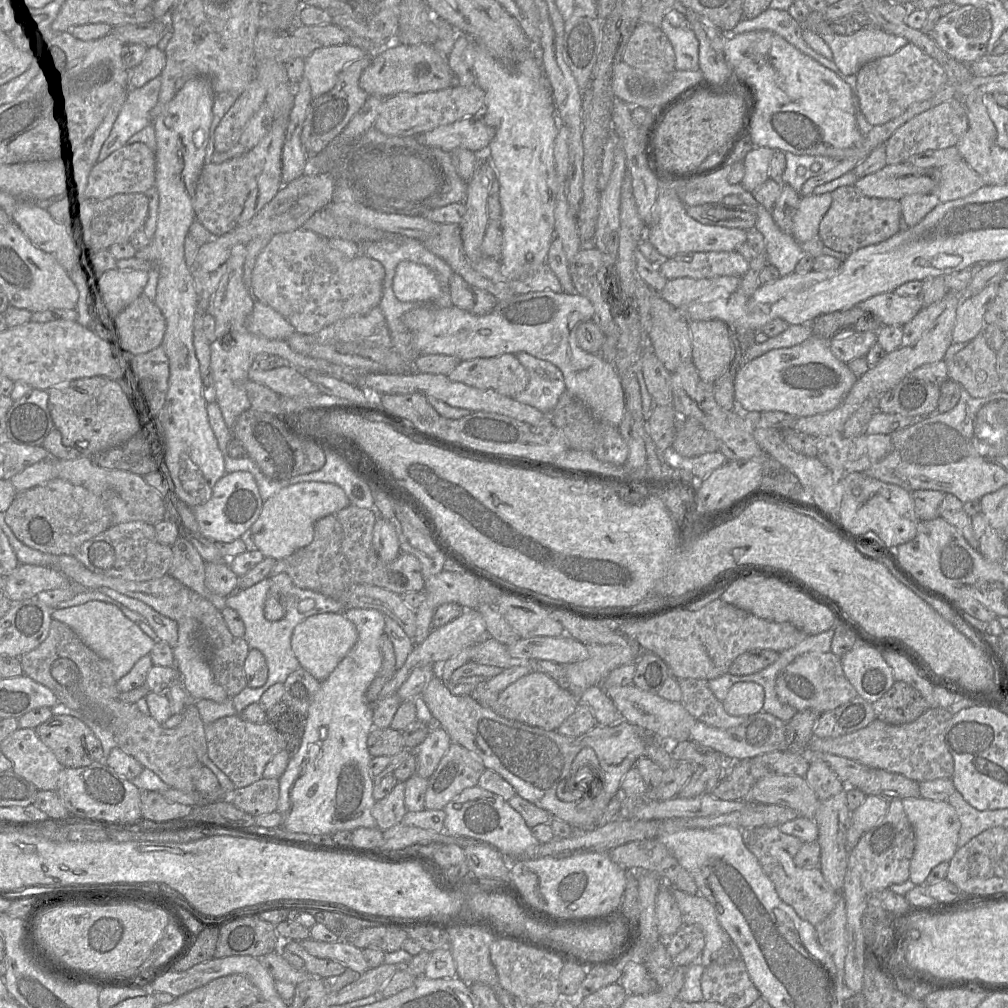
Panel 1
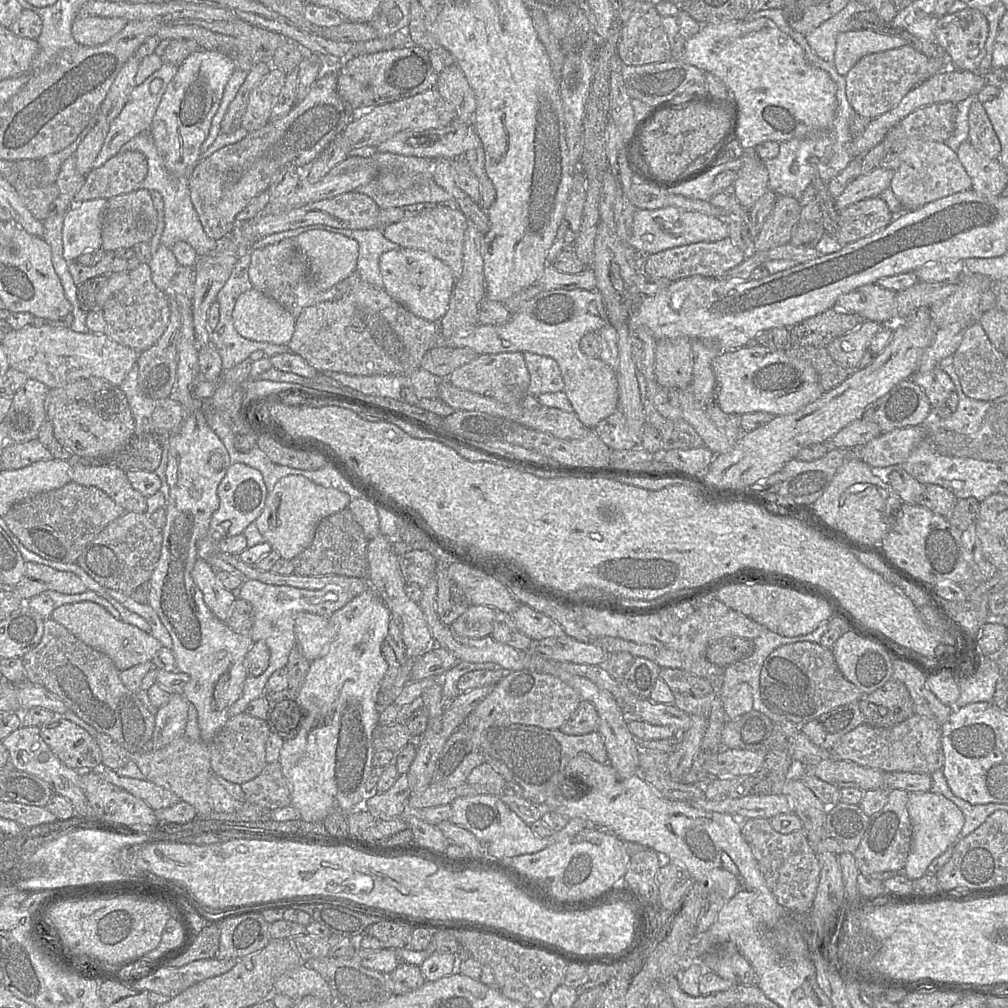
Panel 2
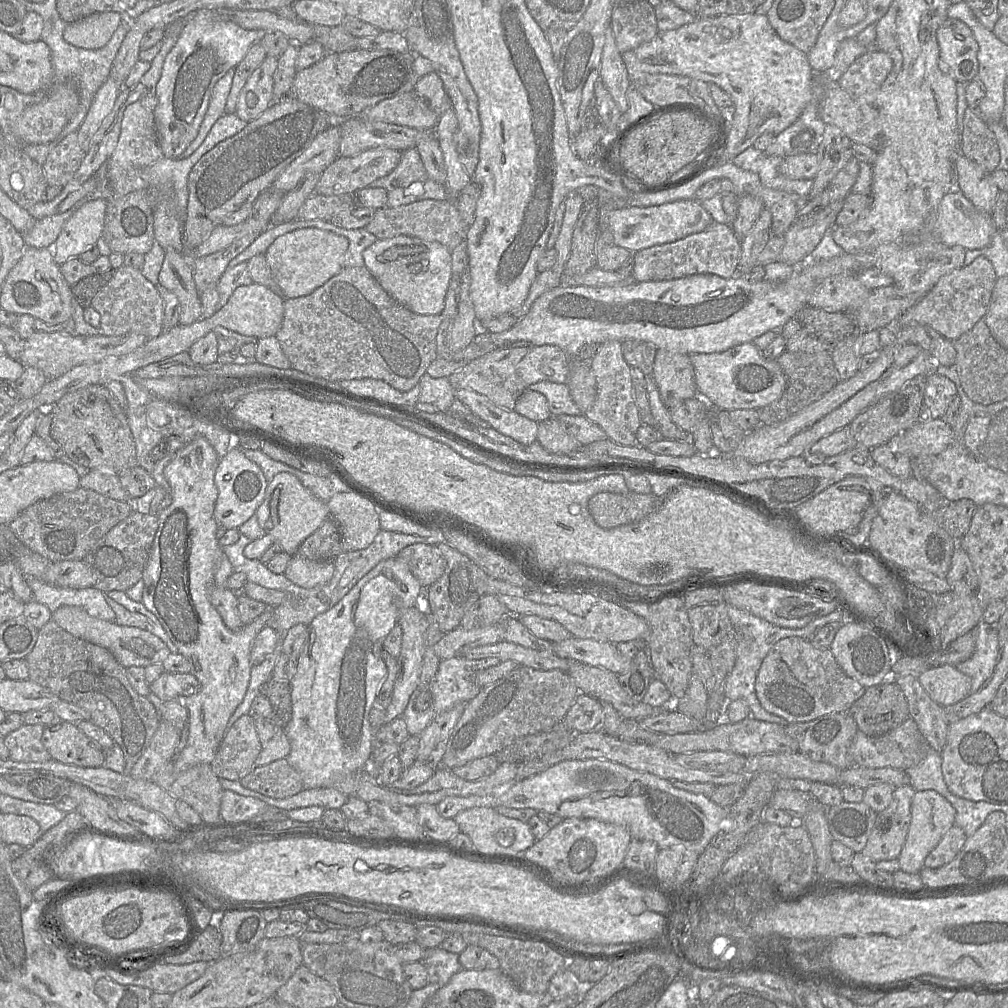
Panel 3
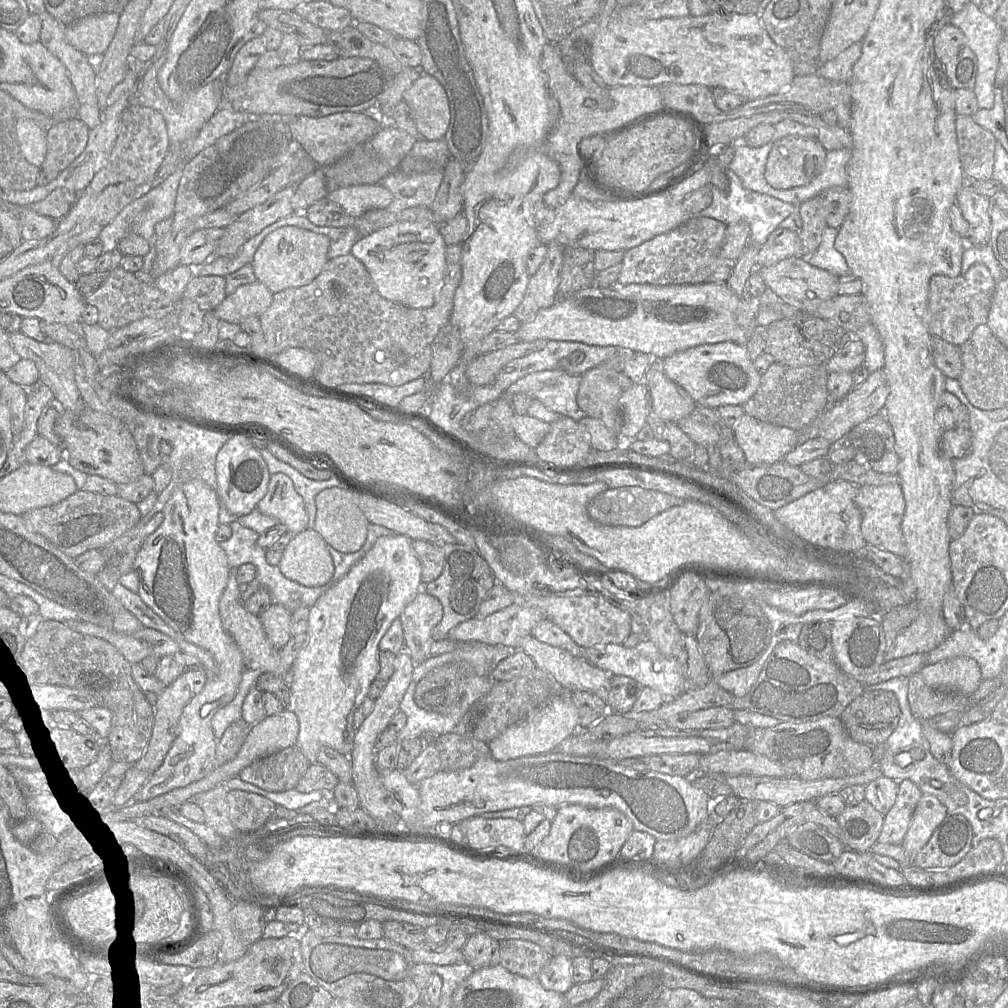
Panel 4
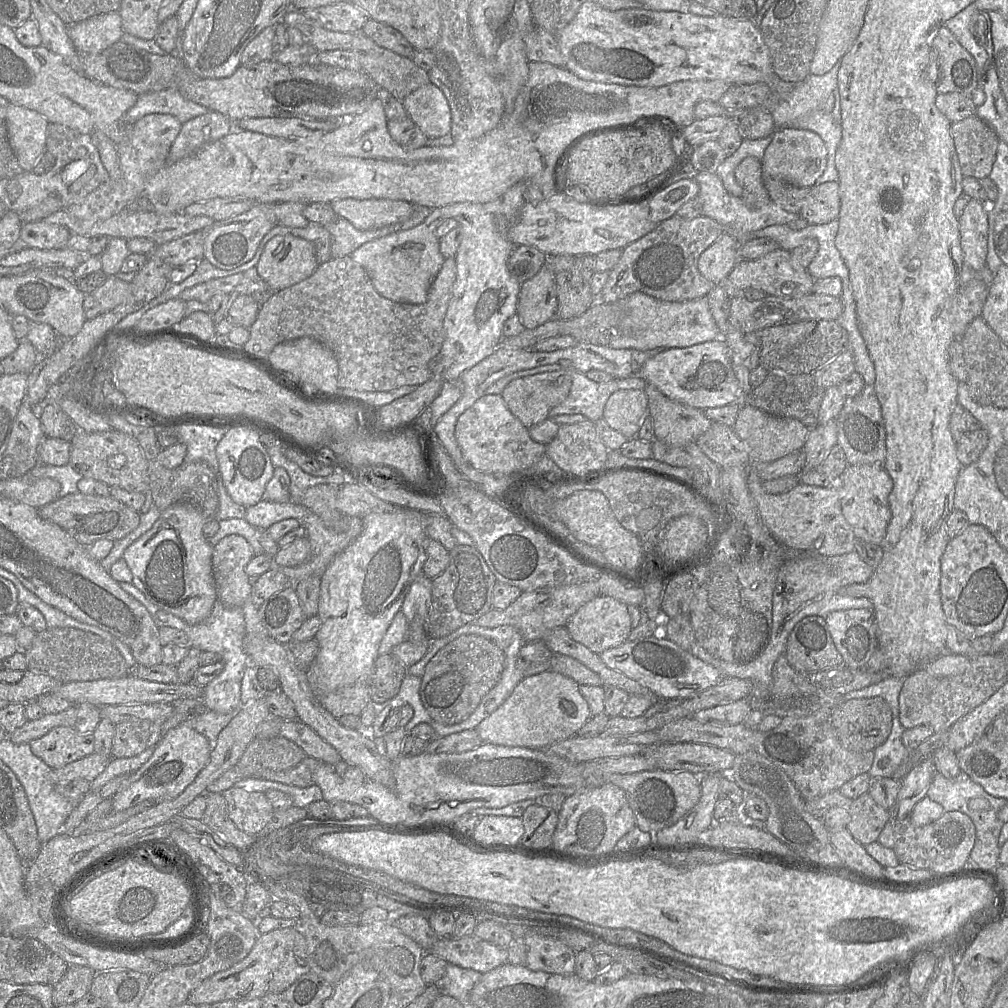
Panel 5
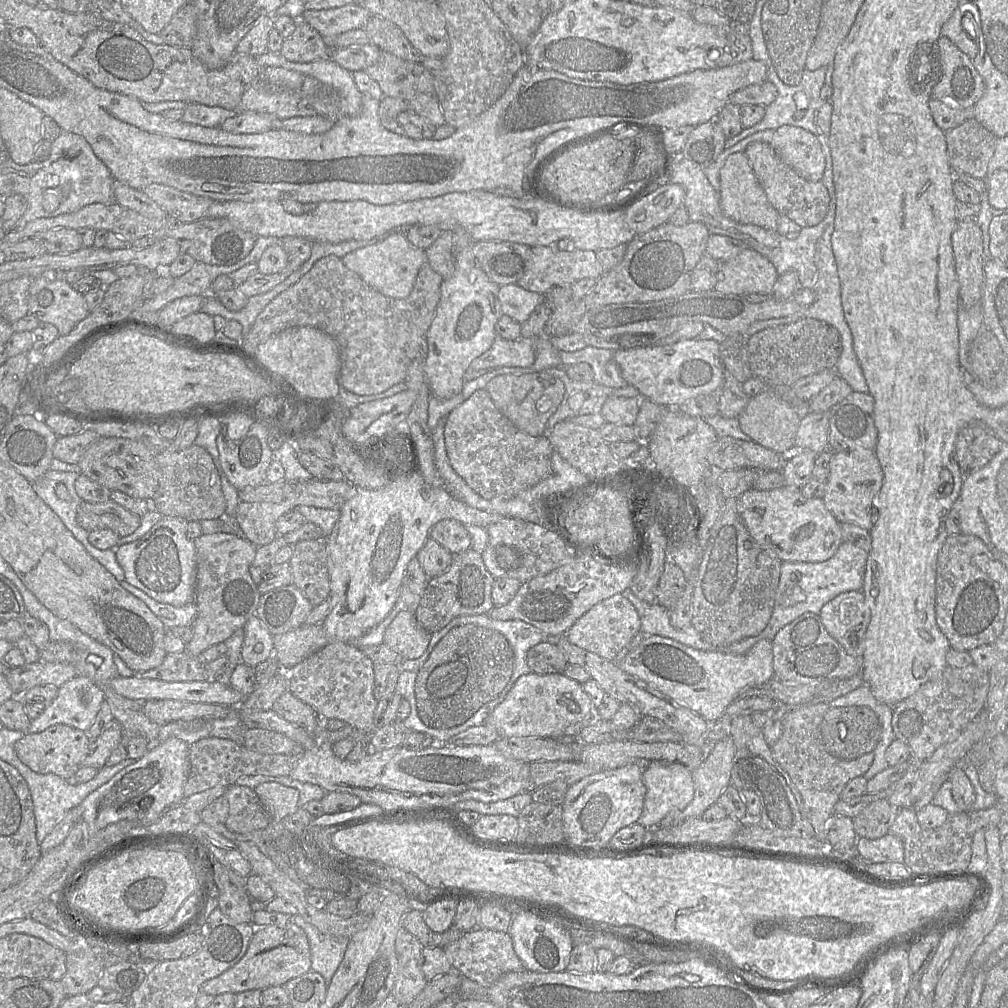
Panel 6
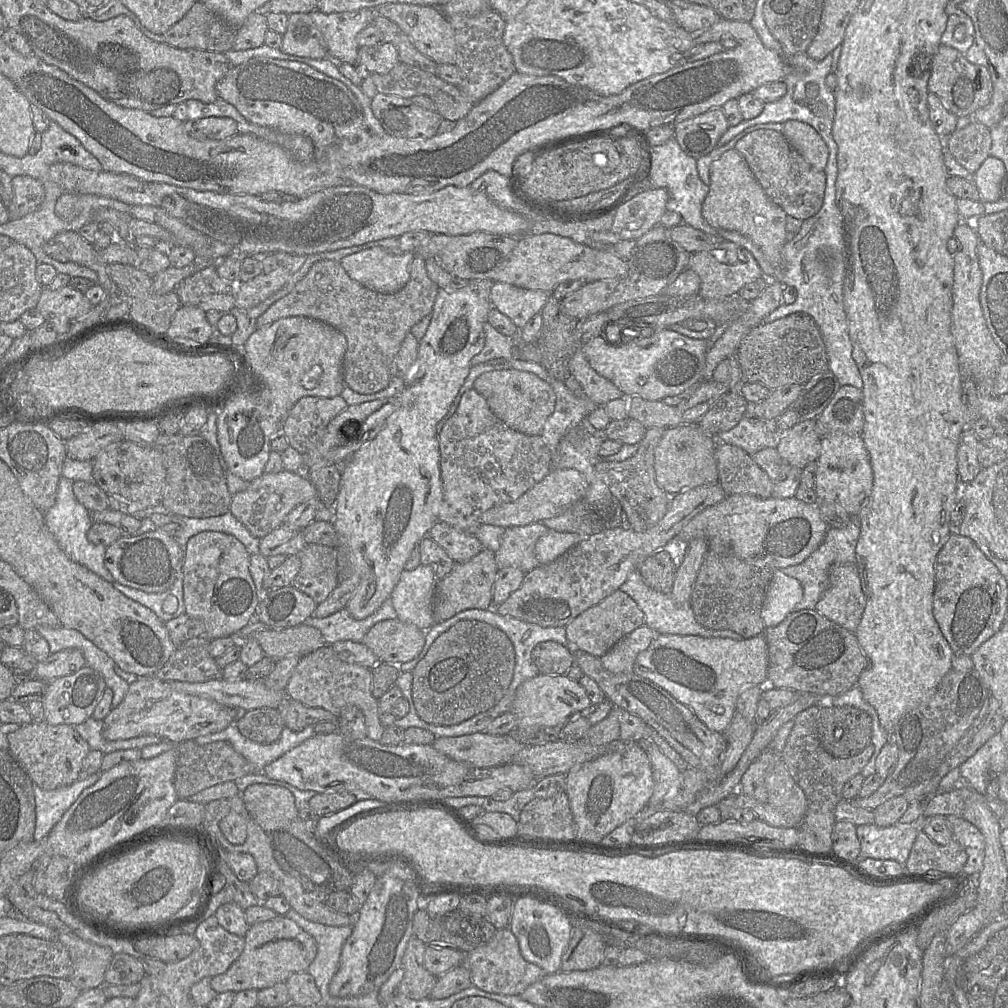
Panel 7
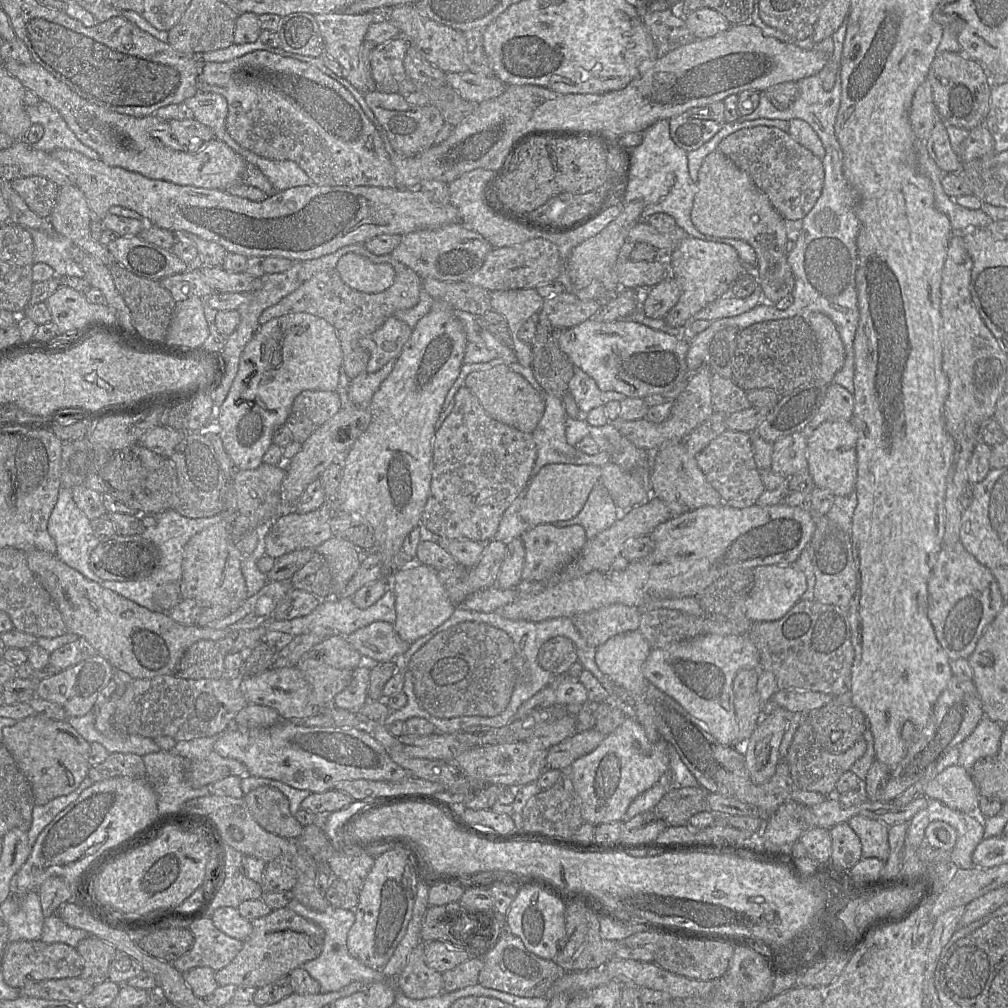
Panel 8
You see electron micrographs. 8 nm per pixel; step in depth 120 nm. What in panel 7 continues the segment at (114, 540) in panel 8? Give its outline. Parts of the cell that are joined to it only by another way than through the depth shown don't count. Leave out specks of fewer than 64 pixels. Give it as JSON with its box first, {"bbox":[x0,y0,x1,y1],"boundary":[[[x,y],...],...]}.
{"bbox":[104,528,182,593],"boundary":[[[160,528],[135,536],[120,536],[106,547],[104,565],[122,585],[148,593],[167,591],[182,568],[182,551],[175,539]]]}

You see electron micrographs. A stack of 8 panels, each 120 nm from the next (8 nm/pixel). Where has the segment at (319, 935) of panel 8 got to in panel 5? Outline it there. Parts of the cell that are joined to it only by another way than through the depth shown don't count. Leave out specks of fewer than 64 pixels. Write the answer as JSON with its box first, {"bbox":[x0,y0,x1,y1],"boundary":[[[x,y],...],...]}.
{"bbox":[187,927,310,1004],"boundary":[[[297,927],[272,930],[259,934],[249,954],[230,968],[206,978],[188,996],[187,1002],[213,1004],[225,1000],[252,1000],[267,994],[283,993],[299,977],[310,972],[307,944]]]}

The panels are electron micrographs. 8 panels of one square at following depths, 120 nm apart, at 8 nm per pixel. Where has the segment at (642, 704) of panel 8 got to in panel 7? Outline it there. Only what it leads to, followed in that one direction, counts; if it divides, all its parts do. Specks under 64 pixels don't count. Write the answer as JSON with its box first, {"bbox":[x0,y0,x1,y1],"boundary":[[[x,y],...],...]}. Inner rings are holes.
{"bbox":[600,625,681,807],"boundary":[[[646,625],[621,638],[600,657],[603,667],[611,673],[631,673],[637,655],[647,649],[656,633]],[[651,738],[637,742],[647,753],[654,779],[654,791],[649,799],[649,807],[659,807],[663,801],[674,798],[681,790],[681,772],[666,757]]]}

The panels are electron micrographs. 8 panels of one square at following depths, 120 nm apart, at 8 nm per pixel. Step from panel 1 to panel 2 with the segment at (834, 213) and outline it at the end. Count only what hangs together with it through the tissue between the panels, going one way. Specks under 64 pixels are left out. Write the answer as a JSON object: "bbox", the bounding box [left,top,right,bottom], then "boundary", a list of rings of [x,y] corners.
{"bbox":[837,196,894,245],"boundary":[[[879,196],[858,201],[839,212],[840,234],[837,241],[846,245],[869,236],[889,225],[894,217]]]}

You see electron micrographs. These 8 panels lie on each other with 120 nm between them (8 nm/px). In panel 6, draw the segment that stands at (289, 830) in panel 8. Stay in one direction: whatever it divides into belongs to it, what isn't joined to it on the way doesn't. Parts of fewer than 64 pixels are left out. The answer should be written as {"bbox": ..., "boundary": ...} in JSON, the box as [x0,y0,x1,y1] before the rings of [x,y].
{"bbox":[254,782,299,822],"boundary":[[[267,782],[258,785],[254,791],[272,822],[279,822],[299,809],[299,791],[295,788]]]}

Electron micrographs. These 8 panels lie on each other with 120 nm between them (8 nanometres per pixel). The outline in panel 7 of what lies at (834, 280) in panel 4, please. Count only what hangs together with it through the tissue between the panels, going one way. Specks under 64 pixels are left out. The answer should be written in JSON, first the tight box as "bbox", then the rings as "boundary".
{"bbox":[688,241,764,299],"boundary":[[[723,241],[708,250],[691,254],[688,268],[699,276],[698,294],[706,299],[738,295],[739,290],[746,284],[764,277],[754,256],[748,250],[728,241]]]}

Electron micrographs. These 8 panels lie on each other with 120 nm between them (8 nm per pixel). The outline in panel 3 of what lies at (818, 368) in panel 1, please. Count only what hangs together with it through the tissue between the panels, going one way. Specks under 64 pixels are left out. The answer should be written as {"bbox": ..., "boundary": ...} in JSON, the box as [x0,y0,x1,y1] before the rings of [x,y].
{"bbox":[690,342,785,410],"boundary":[[[751,342],[719,353],[693,354],[690,361],[697,395],[715,409],[757,410],[778,400],[785,390],[785,376],[777,360],[766,359]]]}

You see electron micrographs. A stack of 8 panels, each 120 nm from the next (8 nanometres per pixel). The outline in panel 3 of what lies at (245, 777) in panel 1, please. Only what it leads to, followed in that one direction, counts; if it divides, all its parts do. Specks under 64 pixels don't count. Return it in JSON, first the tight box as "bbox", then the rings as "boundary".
{"bbox":[211,715,261,781],"boundary":[[[242,715],[225,733],[211,769],[219,778],[240,781],[255,768],[261,749],[252,715]]]}

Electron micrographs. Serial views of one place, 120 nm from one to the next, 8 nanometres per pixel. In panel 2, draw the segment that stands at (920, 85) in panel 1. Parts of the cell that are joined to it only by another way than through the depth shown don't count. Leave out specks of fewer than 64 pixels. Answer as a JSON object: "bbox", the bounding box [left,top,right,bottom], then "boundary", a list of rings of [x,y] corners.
{"bbox":[845,44,943,120],"boundary":[[[907,44],[869,54],[862,57],[845,76],[846,96],[859,116],[872,120],[895,108],[913,88],[943,69],[943,61],[932,61]]]}

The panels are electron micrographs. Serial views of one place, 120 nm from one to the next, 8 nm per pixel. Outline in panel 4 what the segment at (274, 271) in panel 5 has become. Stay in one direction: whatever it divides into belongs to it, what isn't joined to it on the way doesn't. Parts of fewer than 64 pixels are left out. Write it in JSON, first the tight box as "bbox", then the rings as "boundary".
{"bbox":[252,226,330,294],"boundary":[[[285,226],[270,233],[257,249],[252,266],[256,279],[273,294],[312,282],[328,262],[330,239],[295,226]]]}

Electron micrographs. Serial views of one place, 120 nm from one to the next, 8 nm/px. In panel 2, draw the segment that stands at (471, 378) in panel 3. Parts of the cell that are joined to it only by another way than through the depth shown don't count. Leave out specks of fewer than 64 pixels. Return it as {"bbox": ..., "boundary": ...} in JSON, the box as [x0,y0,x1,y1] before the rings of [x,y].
{"bbox":[446,352,530,404],"boundary":[[[522,352],[479,354],[469,363],[455,369],[446,379],[455,387],[491,397],[504,404],[519,404],[527,395],[530,382]]]}

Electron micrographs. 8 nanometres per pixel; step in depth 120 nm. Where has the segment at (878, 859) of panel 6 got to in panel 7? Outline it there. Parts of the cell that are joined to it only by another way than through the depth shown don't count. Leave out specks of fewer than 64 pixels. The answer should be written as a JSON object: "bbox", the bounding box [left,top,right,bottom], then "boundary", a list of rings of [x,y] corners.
{"bbox":[856,816,926,865],"boundary":[[[920,816],[911,823],[900,823],[888,827],[863,824],[856,828],[860,842],[860,859],[872,858],[894,860],[904,865],[917,837],[923,830],[926,816]]]}

